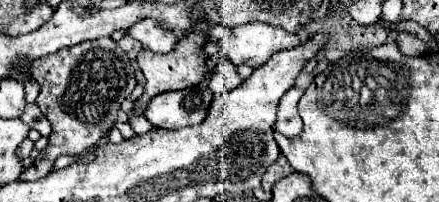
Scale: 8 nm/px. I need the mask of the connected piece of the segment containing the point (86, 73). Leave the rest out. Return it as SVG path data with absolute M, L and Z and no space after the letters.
M112 38L80 42L46 56L46 60L30 64L30 74L40 84L36 104L52 124L52 134L48 136L48 146L41 150L40 159L26 168L18 180L28 182L43 178L53 170L58 156L80 154L82 150L96 146L98 140L116 124L120 104L134 90L134 72L136 70L126 52Z

